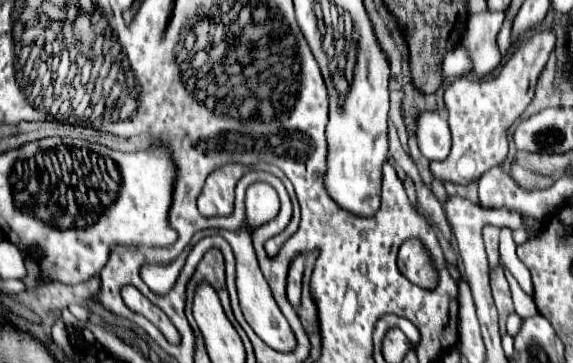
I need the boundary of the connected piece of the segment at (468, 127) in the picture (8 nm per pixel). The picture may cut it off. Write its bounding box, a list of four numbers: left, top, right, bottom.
[431,32,555,184]

